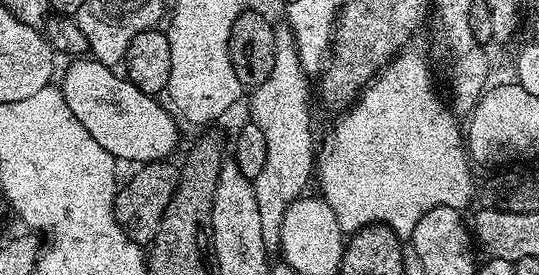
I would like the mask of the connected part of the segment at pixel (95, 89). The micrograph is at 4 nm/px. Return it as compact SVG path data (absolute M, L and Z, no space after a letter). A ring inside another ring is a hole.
M84 57L73 58L69 63L72 64L65 69L64 83L62 82L66 105L70 105L70 113L74 113L74 117L82 121L82 129L86 129L86 133L90 133L90 137L94 137L94 141L98 141L98 145L106 149L106 153L110 153L117 161L125 159L128 163L136 163L132 165L164 161L171 156L168 154L175 149L176 142L180 139L180 131L172 120L173 112L167 106L164 108L159 103L159 98L142 93L126 77L116 79L117 72L101 63Z

